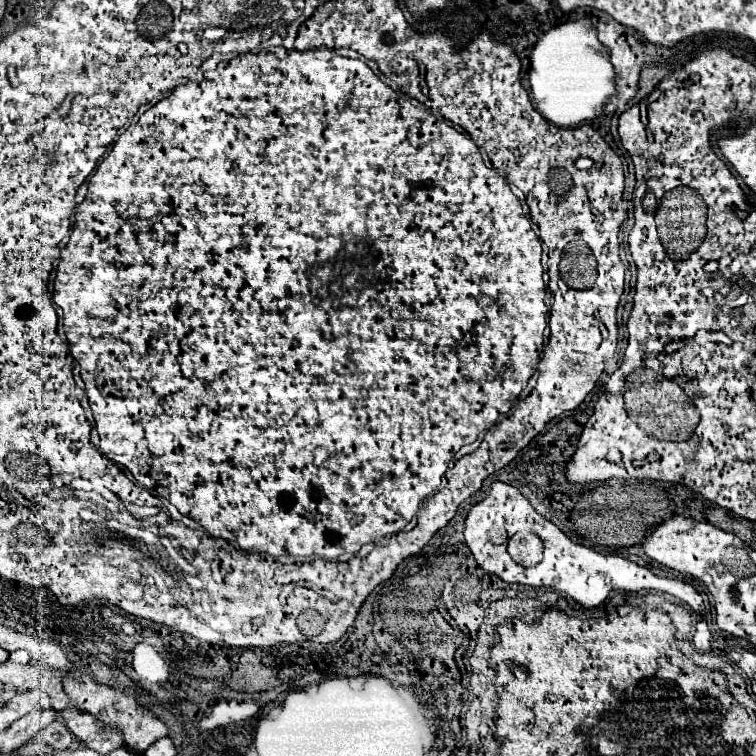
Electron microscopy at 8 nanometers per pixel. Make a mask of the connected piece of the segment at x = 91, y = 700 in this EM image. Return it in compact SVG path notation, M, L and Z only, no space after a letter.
M69 673L65 675L63 679L63 689L69 697L69 701L77 707L77 709L83 709L87 711L89 715L93 715L101 725L111 725L113 729L117 729L121 735L123 735L123 743L127 749L131 751L137 751L137 753L145 753L147 747L151 743L155 743L159 737L165 737L167 735L167 727L155 719L147 709L143 709L133 697L121 693L121 691L115 691L115 689L109 689L105 685L99 685L95 683L93 679L89 679L87 675L75 675L75 673Z

